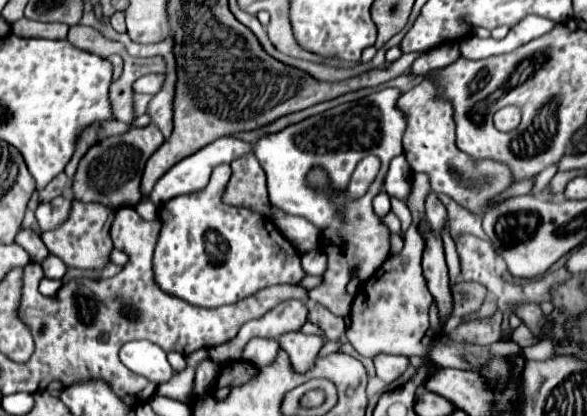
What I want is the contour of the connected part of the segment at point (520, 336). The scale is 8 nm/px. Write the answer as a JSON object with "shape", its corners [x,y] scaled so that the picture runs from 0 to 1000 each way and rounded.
{"shape":[[[888,779],[874,796],[871,817],[877,822],[888,839],[917,822],[917,817],[906,805],[903,793],[893,779]]]}

